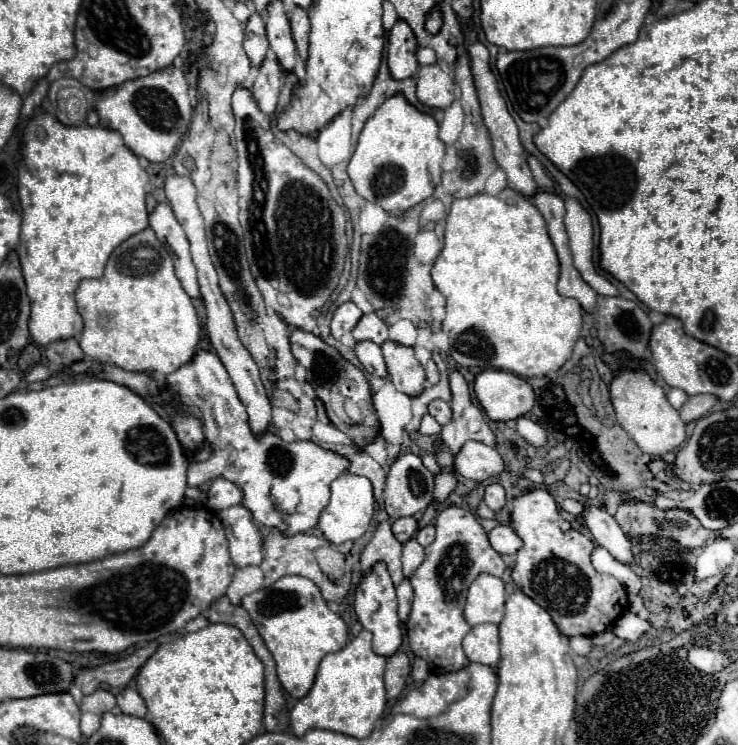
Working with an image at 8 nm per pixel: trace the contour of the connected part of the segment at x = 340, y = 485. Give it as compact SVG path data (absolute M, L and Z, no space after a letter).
M343 472L341 476L337 476L331 482L331 500L319 516L319 530L333 544L357 540L369 528L369 522L371 522L371 516L373 516L373 506L375 506L375 498L373 498L371 482L365 476L355 476L355 474Z

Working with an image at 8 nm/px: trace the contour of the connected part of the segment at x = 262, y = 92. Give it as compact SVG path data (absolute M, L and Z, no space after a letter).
M267 58L263 62L263 66L259 68L257 80L253 84L253 98L259 106L259 110L263 114L267 114L269 118L275 114L277 110L277 102L279 102L279 90L281 90L281 66L275 58Z

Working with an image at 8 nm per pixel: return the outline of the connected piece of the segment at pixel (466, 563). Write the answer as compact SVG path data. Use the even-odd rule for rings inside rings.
M459 506L441 510L435 528L435 542L425 548L425 562L411 576L415 600L407 622L407 636L415 656L427 660L433 674L449 674L469 664L461 648L461 640L471 630L463 618L467 588L483 572L495 572L495 576L501 576L505 572L505 562L491 548L485 530L469 510Z

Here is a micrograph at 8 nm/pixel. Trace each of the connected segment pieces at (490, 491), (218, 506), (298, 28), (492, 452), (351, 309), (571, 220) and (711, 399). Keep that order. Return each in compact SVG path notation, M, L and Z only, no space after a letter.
M491 484L491 486L487 486L487 490L485 490L485 504L487 504L493 512L499 512L499 510L507 504L507 500L505 500L505 490L503 490L501 484Z
M217 478L217 480L213 480L213 484L207 492L207 504L205 506L219 512L219 510L241 504L241 500L243 500L243 492L233 482Z
M295 8L293 20L291 20L291 32L293 32L293 40L297 44L299 56L305 62L307 60L307 38L309 38L309 16L303 8Z
M467 442L455 456L455 470L469 480L483 482L499 476L505 470L505 462L495 448L481 442Z
M353 302L341 304L341 306L335 310L333 320L331 320L331 334L333 334L333 338L341 340L343 334L351 332L351 330L357 326L357 322L361 320L361 316L363 316L363 312L361 312Z
M565 198L565 228L569 234L569 246L573 254L573 264L579 270L581 278L603 296L617 296L617 288L597 272L593 266L593 226L591 216L583 210L579 200Z
M711 394L691 396L691 398L681 406L679 414L681 414L683 422L685 422L685 424L689 424L689 422L693 422L693 420L703 418L703 416L705 416L713 406L715 406L715 402L717 402L717 398L715 398L715 396L711 396Z

